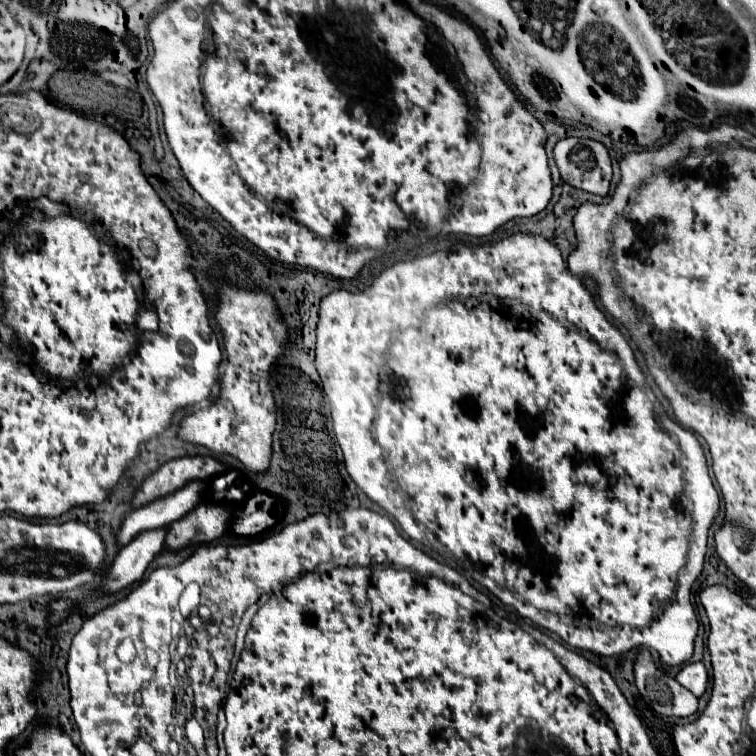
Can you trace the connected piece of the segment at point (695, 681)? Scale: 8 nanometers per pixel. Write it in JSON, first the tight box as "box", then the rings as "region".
{"box":[677,662,707,696],"region":[[[703,662],[685,664],[683,670],[677,674],[677,680],[681,686],[691,690],[695,696],[701,696],[707,688],[707,670],[705,670]]]}

